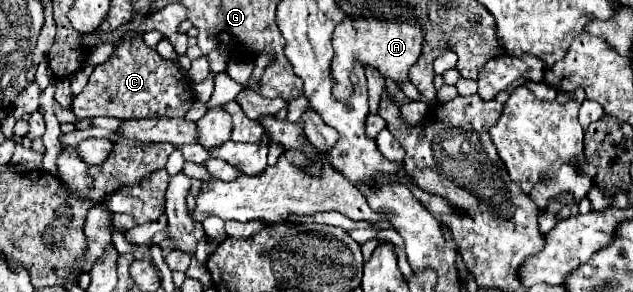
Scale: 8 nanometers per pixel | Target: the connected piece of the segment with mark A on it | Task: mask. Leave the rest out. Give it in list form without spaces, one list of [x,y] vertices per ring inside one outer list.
[[[349,16],[337,24],[333,32],[333,78],[335,78],[335,96],[345,100],[351,96],[353,88],[349,82],[349,72],[353,68],[353,58],[359,60],[363,66],[377,68],[385,78],[393,78],[395,82],[407,80],[407,70],[417,62],[423,46],[423,32],[417,20],[349,20]]]

